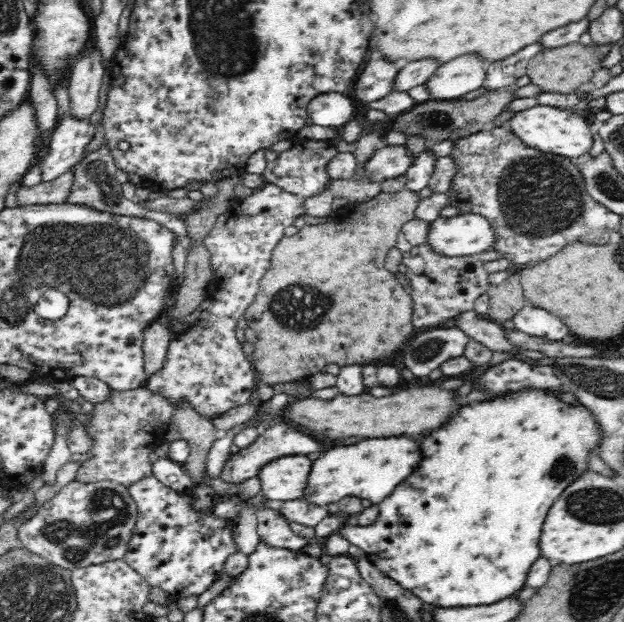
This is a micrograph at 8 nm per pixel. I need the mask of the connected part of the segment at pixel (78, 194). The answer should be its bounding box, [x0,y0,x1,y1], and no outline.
[69,144,191,251]

